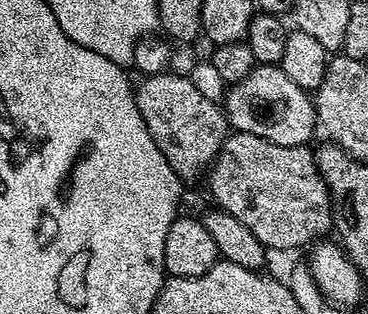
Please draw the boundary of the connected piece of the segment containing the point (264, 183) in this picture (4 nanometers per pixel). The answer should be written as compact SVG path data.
M230 132L222 149L207 170L209 193L214 197L216 208L227 211L259 239L266 250L301 249L320 242L333 229L333 203L329 188L321 178L314 150L309 145L279 147L259 135Z

